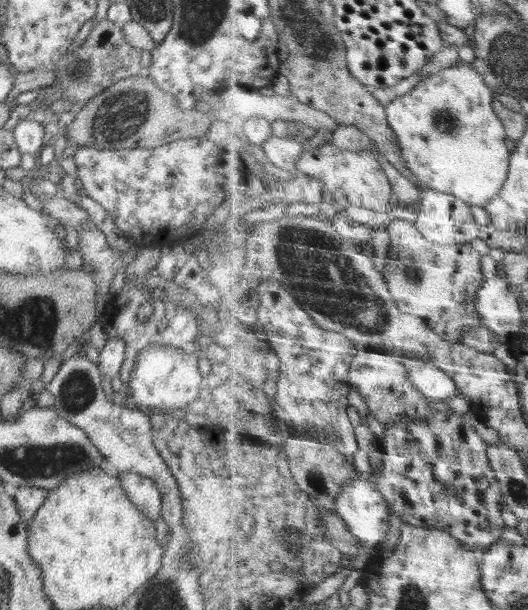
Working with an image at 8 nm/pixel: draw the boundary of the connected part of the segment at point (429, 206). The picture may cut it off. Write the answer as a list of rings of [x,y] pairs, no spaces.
[[[426,187],[426,190],[427,192],[421,202],[419,218],[416,221],[422,235],[430,239],[430,242],[442,246],[458,246],[471,243],[473,239],[480,239],[482,227],[476,223],[472,214],[472,207],[467,201],[456,197],[454,194],[438,191],[434,188]]]

